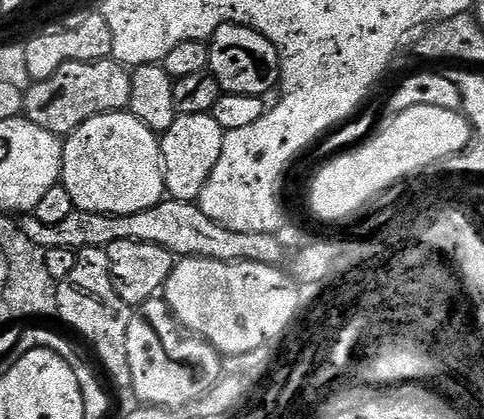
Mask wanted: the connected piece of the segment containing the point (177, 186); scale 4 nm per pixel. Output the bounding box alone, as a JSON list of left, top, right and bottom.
[159,114,224,202]

